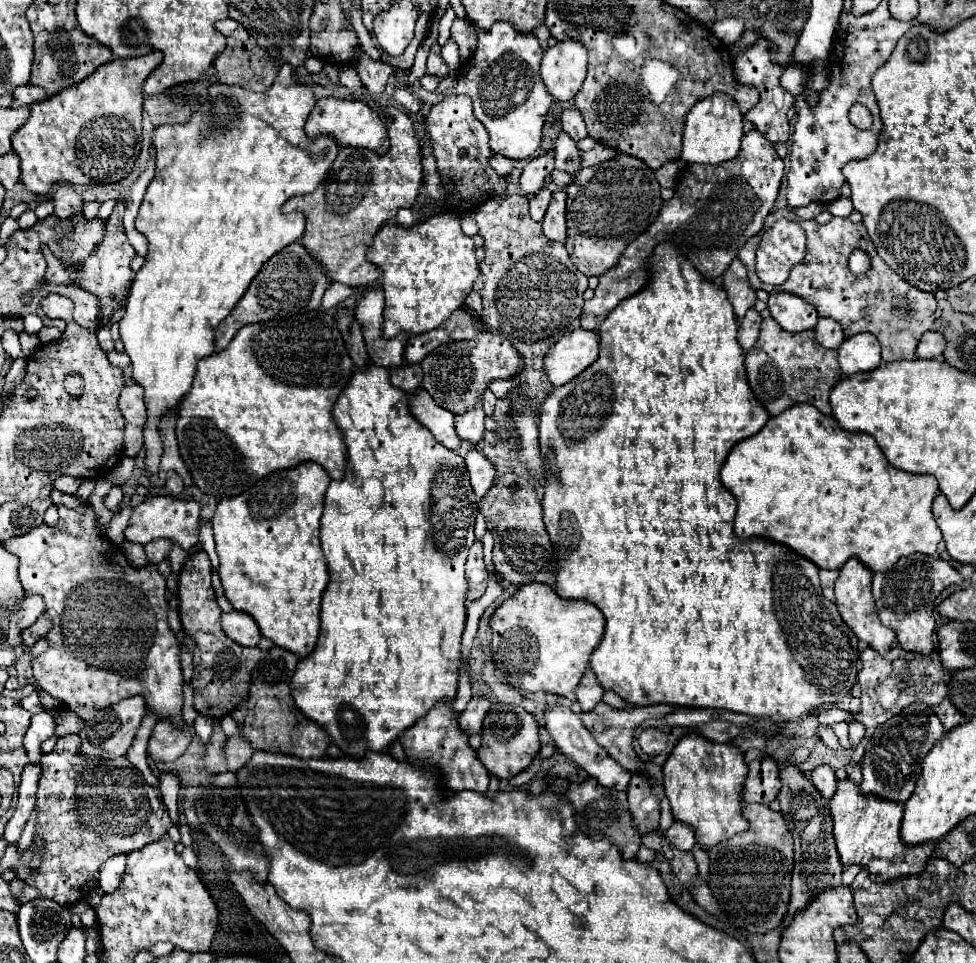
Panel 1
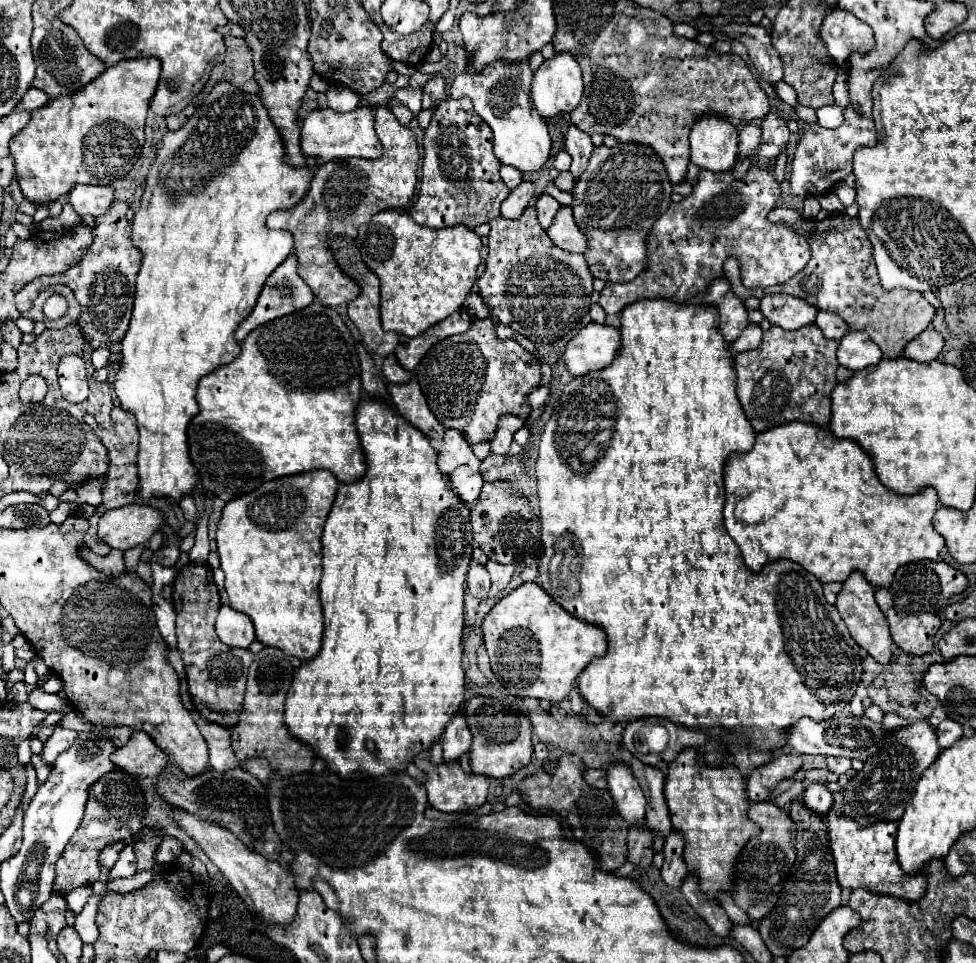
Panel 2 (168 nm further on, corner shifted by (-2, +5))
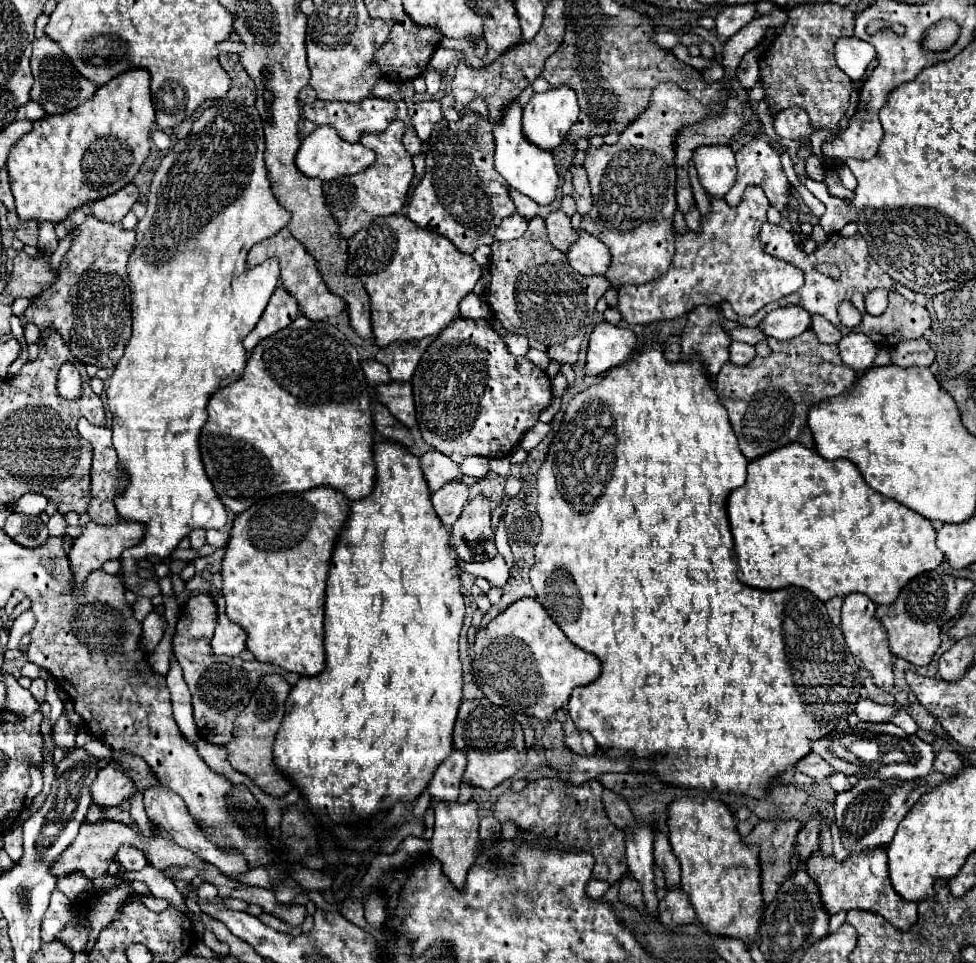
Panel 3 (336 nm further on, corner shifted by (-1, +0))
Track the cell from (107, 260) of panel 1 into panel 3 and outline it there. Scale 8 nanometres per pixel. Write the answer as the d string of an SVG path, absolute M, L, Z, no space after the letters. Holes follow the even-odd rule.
M87 217L73 233L71 249L67 251L65 259L61 261L59 279L41 295L31 299L31 305L25 311L25 319L35 323L41 331L53 327L71 341L71 351L81 363L93 363L97 367L115 367L121 359L123 349L131 337L131 289L129 289L129 275L127 275L127 259L131 247L135 245L135 231L127 231L121 223L105 223L97 221L95 217Z

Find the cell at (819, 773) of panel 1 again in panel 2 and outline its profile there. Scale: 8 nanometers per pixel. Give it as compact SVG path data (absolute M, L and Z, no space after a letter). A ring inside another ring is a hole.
M812 782L806 792L804 792L804 800L802 804L812 810L814 814L818 816L826 816L832 808L832 794L828 792L826 784L820 784L820 782Z

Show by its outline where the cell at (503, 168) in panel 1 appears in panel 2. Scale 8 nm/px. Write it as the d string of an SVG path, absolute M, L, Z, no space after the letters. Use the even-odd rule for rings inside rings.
M502 166L500 176L502 176L504 184L506 184L510 190L514 190L516 186L520 186L520 182L522 182L522 174L520 174L516 168L512 168L512 166Z

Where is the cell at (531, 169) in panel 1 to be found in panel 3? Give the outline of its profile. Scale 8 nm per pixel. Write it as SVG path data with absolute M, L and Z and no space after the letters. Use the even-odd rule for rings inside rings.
M515 211L507 219L501 221L499 229L495 231L495 239L497 241L519 239L519 237L523 237L525 229L527 229L527 219L523 219L523 215L519 215L519 211Z

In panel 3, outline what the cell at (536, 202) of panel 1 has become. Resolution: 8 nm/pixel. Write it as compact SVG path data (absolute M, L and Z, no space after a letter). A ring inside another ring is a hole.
M563 209L553 211L547 219L545 219L545 227L547 227L547 237L549 241L559 249L559 251L567 251L567 247L571 245L571 239L575 239L575 231L569 223L569 217L563 213Z

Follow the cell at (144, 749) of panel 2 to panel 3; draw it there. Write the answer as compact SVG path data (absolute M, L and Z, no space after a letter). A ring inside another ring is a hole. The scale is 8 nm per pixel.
M113 759L99 769L99 775L91 785L93 801L99 803L101 807L119 805L123 799L129 799L133 791L135 791L135 783L125 773L125 769Z

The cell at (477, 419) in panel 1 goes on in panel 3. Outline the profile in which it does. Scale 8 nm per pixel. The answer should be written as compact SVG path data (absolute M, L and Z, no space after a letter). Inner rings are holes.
M431 449L421 457L421 467L431 491L437 491L439 487L443 487L443 483L451 479L461 479L467 485L473 485L476 482L475 478L471 479L461 473L459 463L451 461L447 455L443 455L437 449Z

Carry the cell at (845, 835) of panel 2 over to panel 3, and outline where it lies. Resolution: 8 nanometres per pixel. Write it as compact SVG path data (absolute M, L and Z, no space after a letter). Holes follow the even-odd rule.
M875 847L875 849L863 849L857 855L849 853L845 861L837 861L835 855L825 855L823 851L815 851L807 861L807 871L817 881L823 905L831 915L839 911L851 911L851 909L863 909L871 913L879 913L885 917L891 925L899 929L907 929L917 923L917 903L905 901L899 897L899 893L893 889L889 881L889 865L887 865L887 849Z

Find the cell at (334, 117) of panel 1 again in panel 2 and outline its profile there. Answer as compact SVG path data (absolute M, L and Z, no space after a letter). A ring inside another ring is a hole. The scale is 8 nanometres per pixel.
M358 106L352 112L334 112L330 108L312 110L302 122L302 154L318 162L348 160L348 158L380 158L382 144L374 132L374 112L368 106Z

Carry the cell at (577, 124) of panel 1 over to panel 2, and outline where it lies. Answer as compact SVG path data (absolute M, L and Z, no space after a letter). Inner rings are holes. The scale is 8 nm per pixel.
M570 126L566 132L566 152L572 156L572 166L570 166L570 174L574 176L574 182L580 180L580 174L588 168L588 160L592 156L592 140L588 134L582 134L582 130L578 130L576 126Z

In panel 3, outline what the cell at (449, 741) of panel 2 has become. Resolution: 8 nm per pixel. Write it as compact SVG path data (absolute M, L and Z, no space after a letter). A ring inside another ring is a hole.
M453 747L451 755L437 767L429 783L431 801L455 801L459 797L459 783L461 783L465 765L467 765L465 751Z

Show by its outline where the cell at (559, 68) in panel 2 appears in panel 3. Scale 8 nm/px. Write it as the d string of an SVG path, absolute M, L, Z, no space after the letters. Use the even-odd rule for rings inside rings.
M559 85L543 93L535 93L523 109L523 133L527 135L527 139L531 139L531 143L539 145L541 149L555 149L563 143L569 127L577 119L577 113L579 113L577 95L567 85Z

